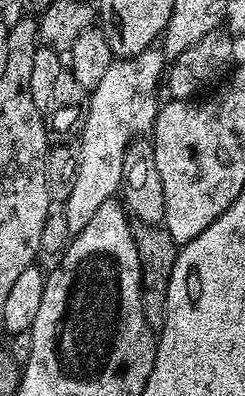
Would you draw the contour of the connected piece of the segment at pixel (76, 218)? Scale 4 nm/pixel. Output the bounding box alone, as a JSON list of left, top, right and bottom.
[65,47,165,235]

